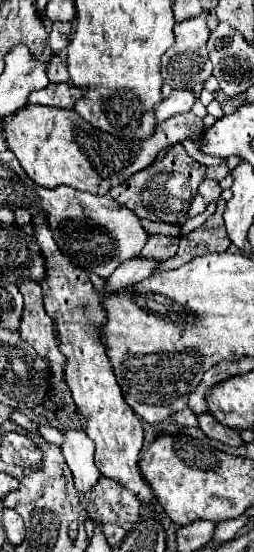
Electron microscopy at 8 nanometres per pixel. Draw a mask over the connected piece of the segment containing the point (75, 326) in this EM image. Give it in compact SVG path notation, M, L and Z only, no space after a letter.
M51 232L35 234L35 238L43 252L43 258L47 258L47 272L45 278L41 280L45 310L55 322L59 350L67 358L65 382L77 406L81 426L85 434L95 442L95 464L103 476L135 492L139 502L151 504L153 492L145 484L137 468L139 452L143 446L143 428L139 418L135 416L135 412L131 410L131 406L125 402L121 394L105 346L99 340L99 332L97 332L99 326L105 322L105 312L101 308L101 294L95 292L87 272L71 264L71 260L67 260L67 256L61 254Z

